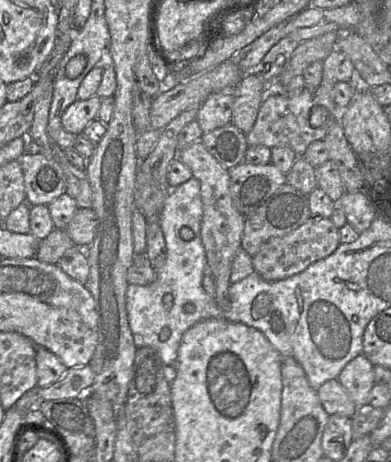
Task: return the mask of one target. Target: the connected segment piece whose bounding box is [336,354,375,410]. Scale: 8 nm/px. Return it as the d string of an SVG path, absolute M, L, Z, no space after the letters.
M363 355L351 360L338 376L350 399L358 408L368 404L368 397L375 385L374 366Z

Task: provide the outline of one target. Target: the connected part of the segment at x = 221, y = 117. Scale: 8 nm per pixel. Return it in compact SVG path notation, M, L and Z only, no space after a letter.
M230 93L211 94L200 106L196 120L203 133L232 124L234 98Z

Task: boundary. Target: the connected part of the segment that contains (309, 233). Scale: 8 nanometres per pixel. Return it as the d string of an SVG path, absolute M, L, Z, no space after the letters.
M309 218L296 230L281 236L273 237L260 247L252 256L252 263L265 281L274 282L284 280L304 271L310 264L330 256L341 244L339 229L331 219Z

